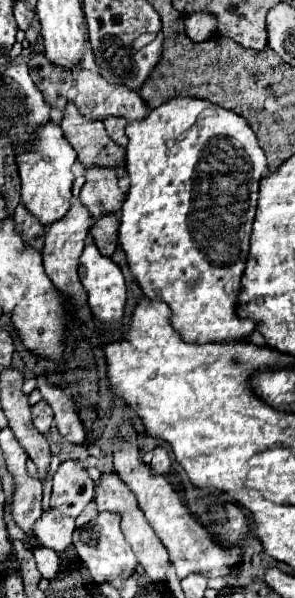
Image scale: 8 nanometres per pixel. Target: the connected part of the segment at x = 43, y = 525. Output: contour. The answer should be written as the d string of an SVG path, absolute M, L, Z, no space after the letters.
M50 509L50 511L42 513L42 519L36 523L34 533L42 547L48 547L48 549L60 553L72 545L74 529L76 529L76 523L72 517L66 517L60 511Z

